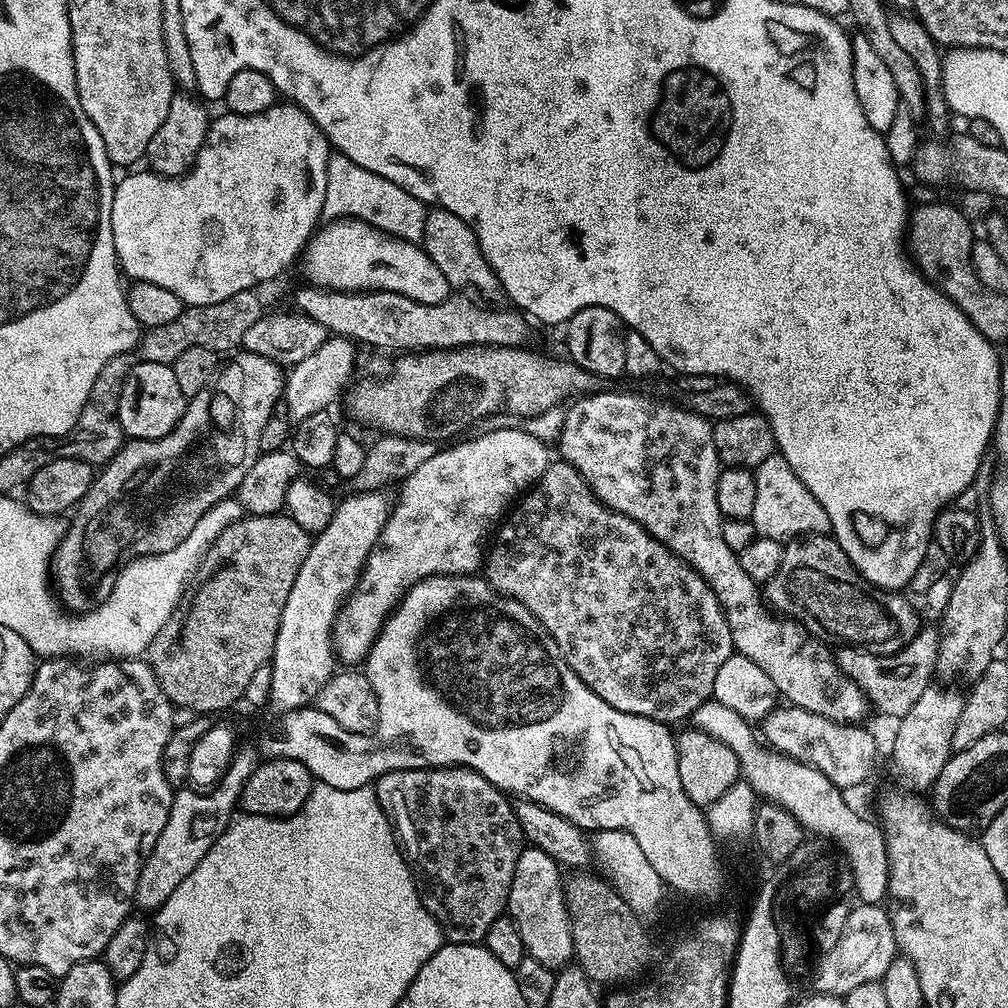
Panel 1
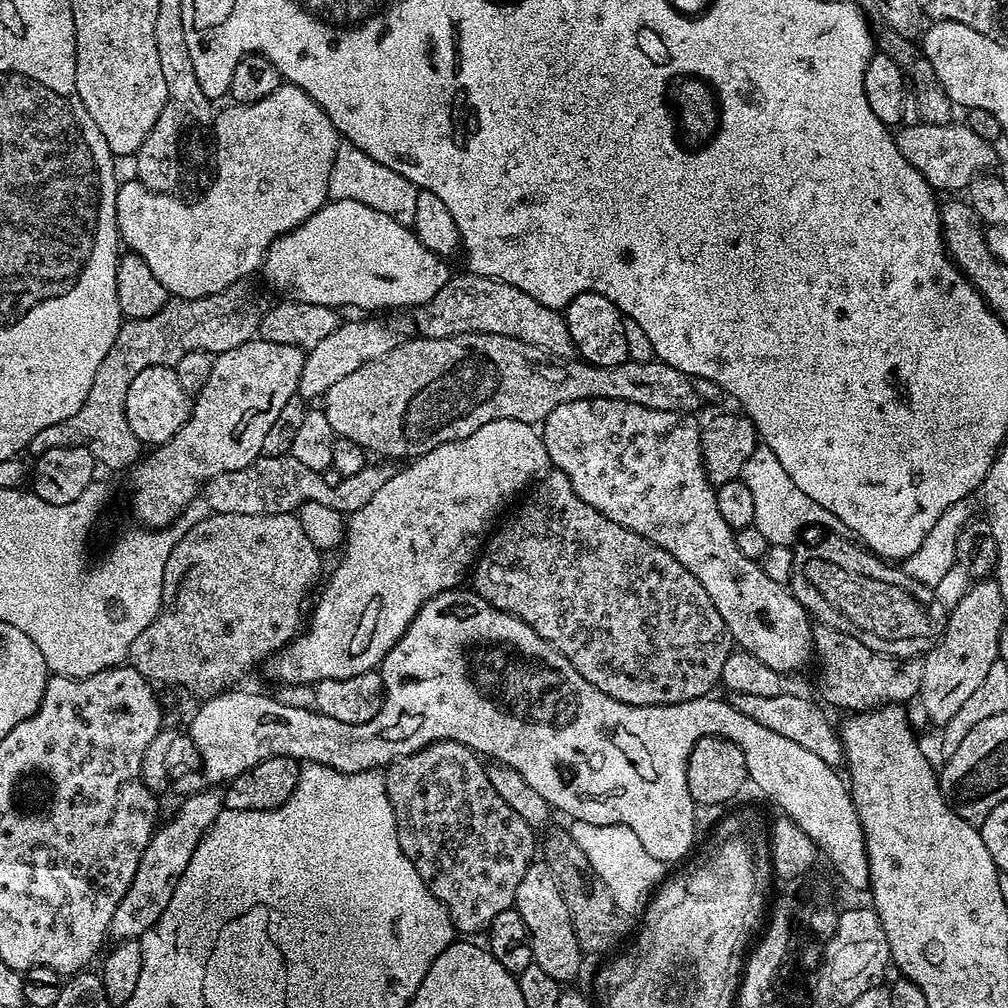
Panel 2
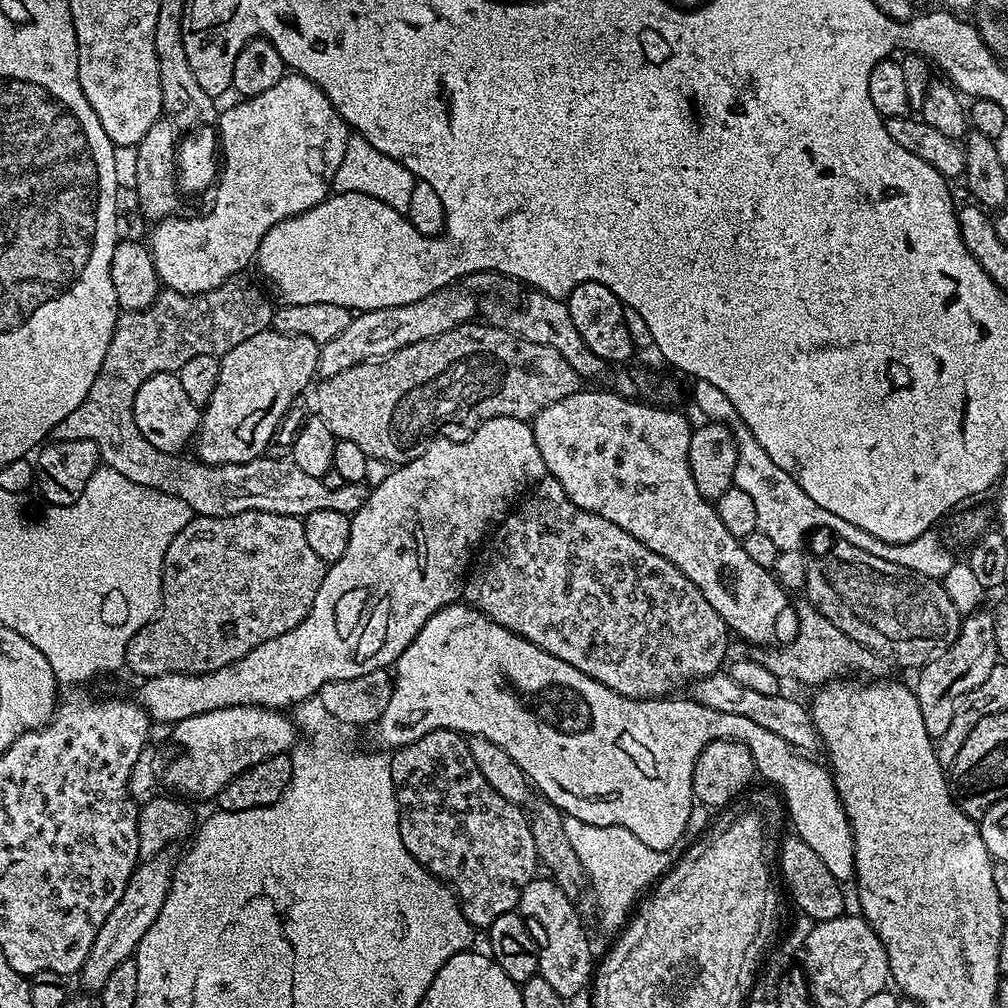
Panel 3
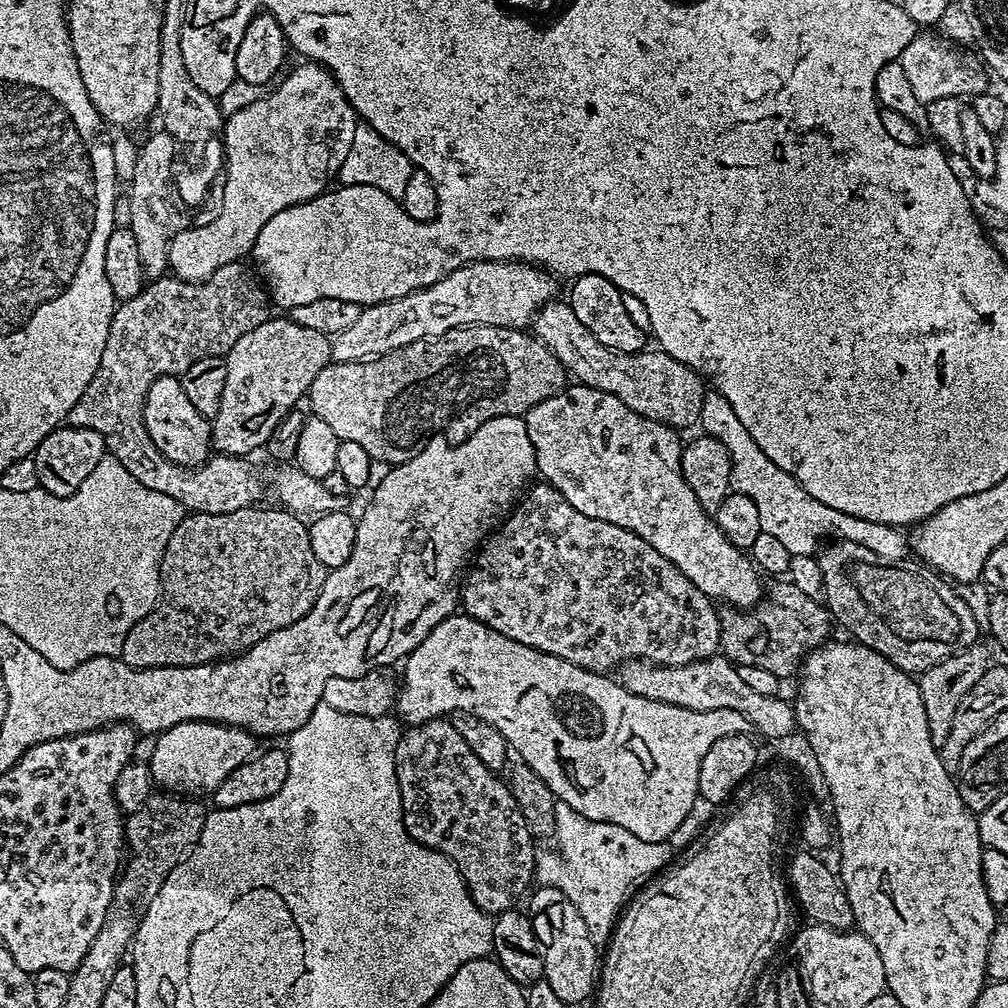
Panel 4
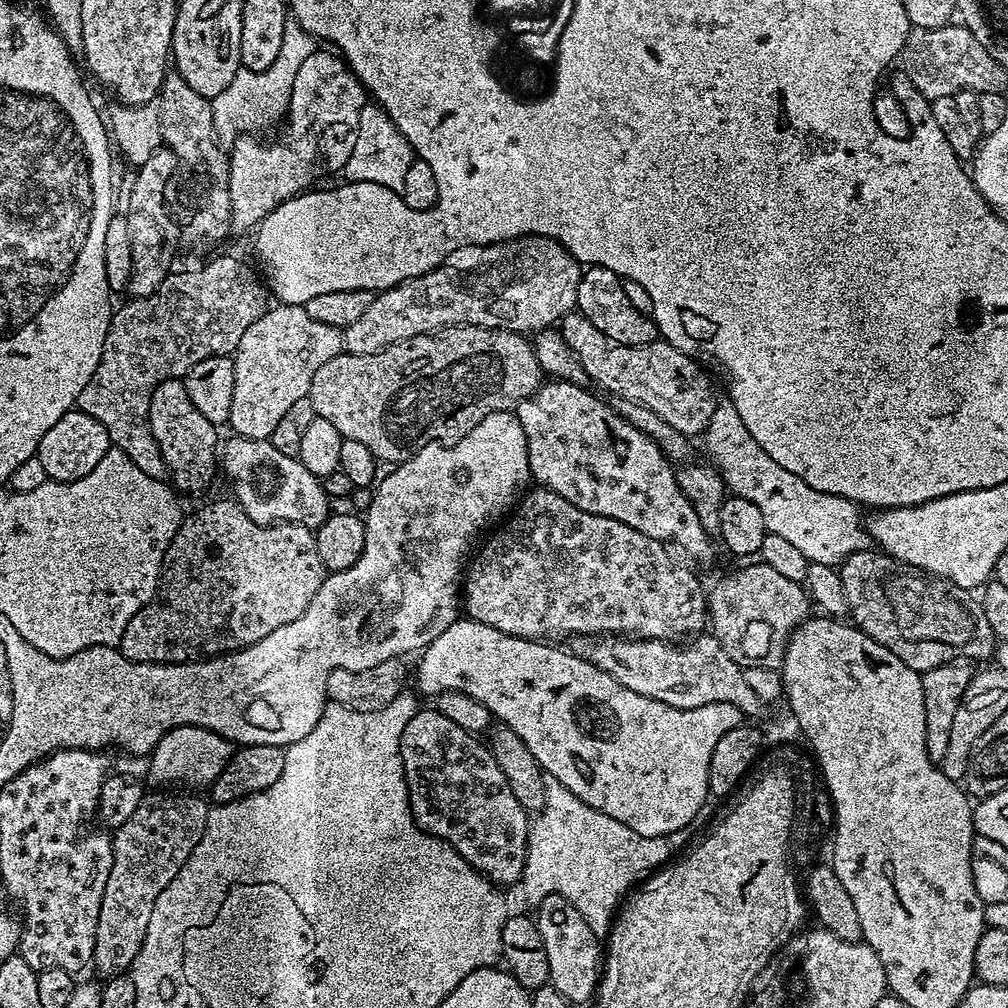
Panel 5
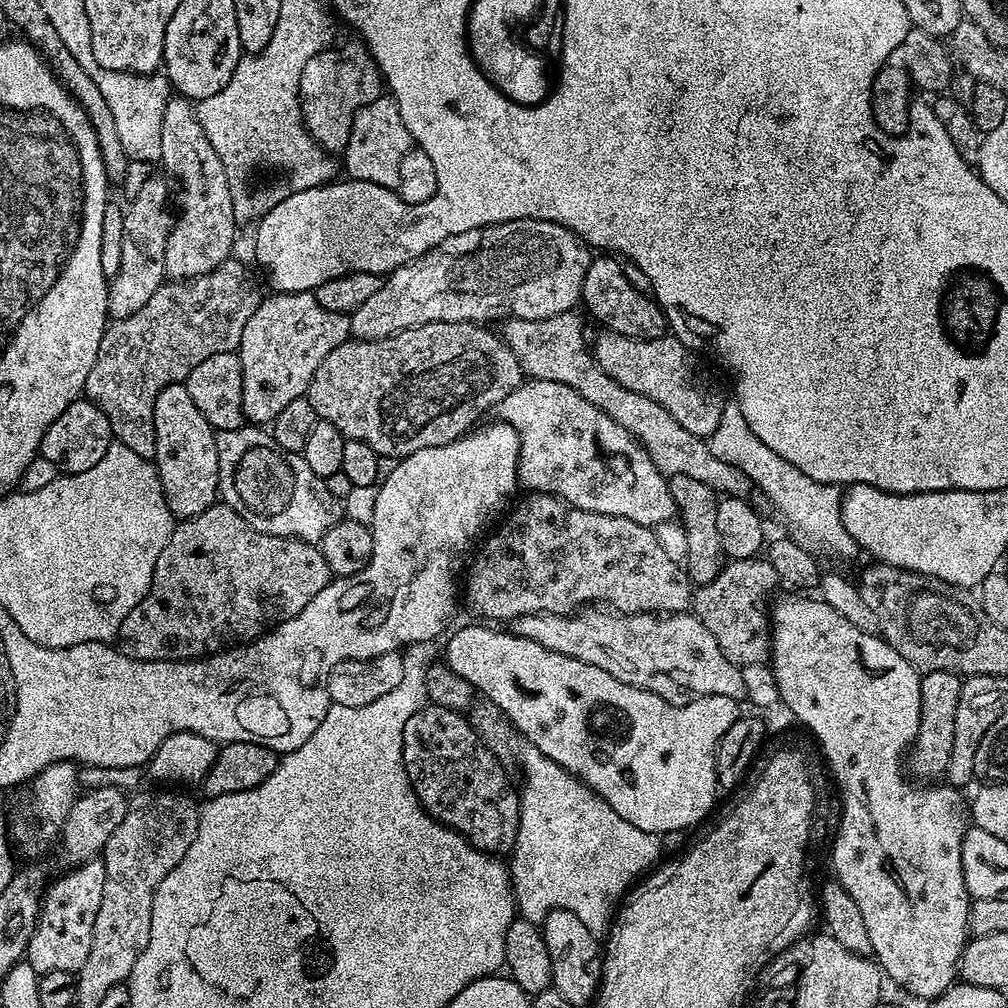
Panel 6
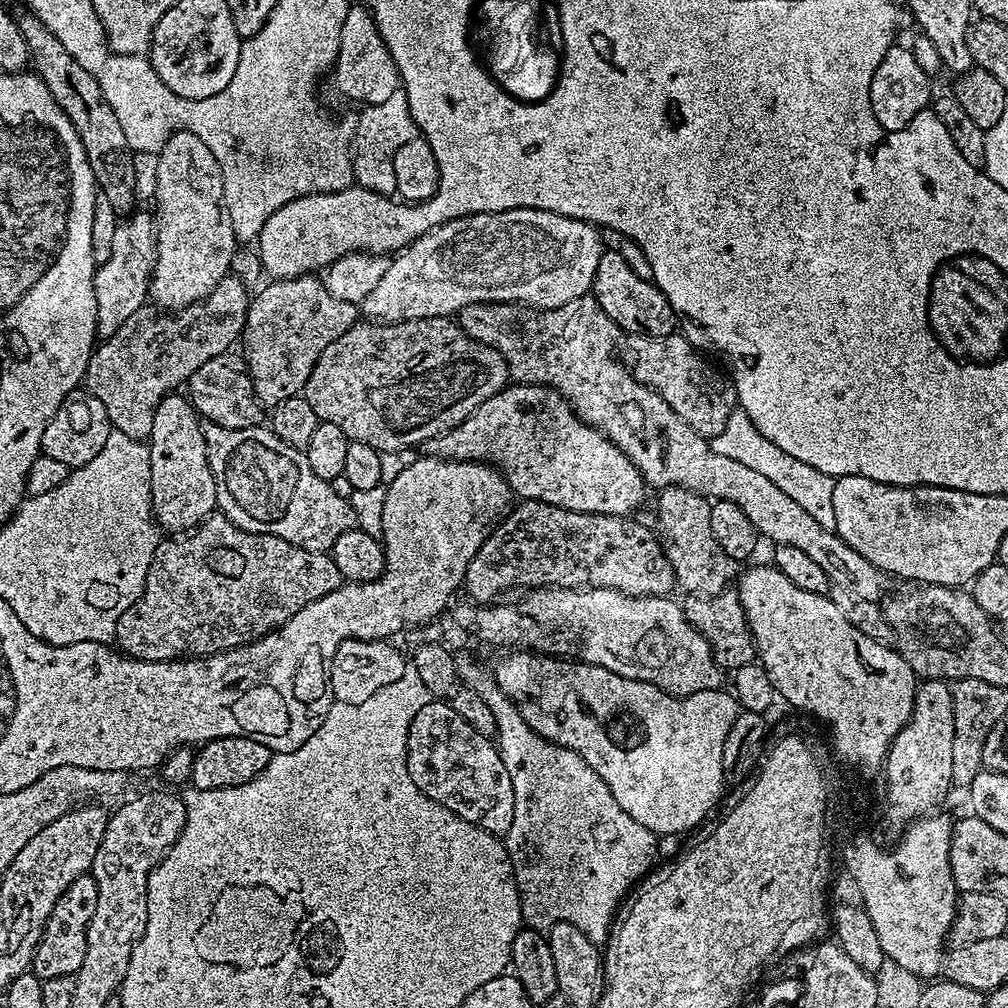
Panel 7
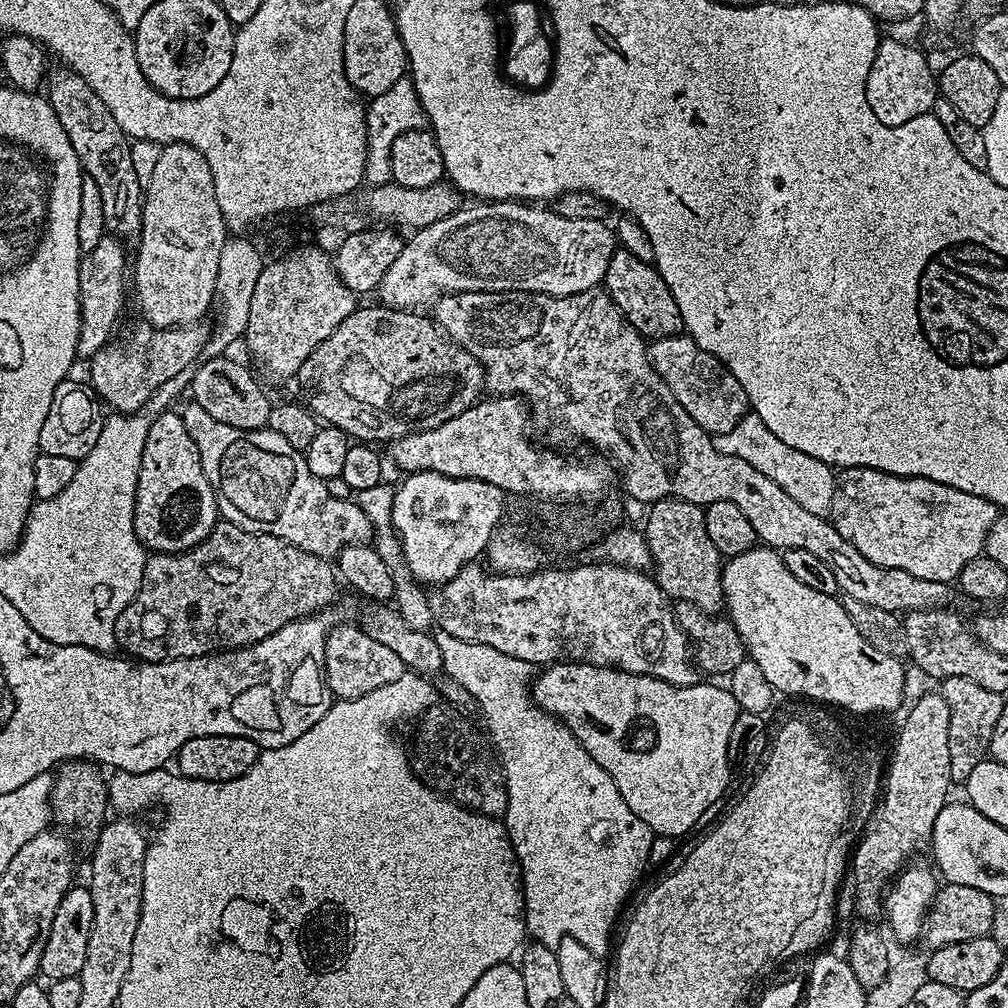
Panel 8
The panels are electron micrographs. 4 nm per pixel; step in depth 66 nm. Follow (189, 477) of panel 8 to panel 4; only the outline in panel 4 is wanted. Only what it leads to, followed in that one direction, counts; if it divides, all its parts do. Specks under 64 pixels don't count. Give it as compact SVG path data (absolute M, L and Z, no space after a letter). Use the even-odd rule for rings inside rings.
M163 376L150 386L144 403L144 421L146 430L150 430L150 438L154 438L154 446L170 458L170 462L178 462L178 466L199 468L208 463L212 448L212 425L209 417L198 414L190 402L186 390L182 390L180 376Z

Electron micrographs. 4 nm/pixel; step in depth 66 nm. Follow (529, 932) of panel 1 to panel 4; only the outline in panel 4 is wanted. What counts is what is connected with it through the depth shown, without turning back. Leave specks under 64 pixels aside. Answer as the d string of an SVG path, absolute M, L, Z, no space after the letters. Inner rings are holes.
M538 888L531 893L532 901L526 908L531 913L532 925L544 946L543 980L554 989L554 994L558 994L558 998L562 998L562 1002L576 1006L597 991L602 952L592 941L592 929L580 907L560 888Z

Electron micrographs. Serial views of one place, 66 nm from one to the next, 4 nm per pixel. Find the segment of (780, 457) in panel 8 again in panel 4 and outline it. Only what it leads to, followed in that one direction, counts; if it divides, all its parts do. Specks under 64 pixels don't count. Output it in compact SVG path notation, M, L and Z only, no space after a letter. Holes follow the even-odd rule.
M710 390L705 393L698 422L703 426L701 429L705 435L712 436L726 446L731 460L732 489L753 499L758 509L758 518L761 519L762 532L780 540L782 546L793 556L813 555L819 549L818 544L824 539L848 541L852 546L860 546L868 554L878 554L880 559L890 562L900 562L903 561L902 558L911 555L909 537L900 533L903 531L897 527L868 522L866 519L844 514L832 506L826 506L824 502L807 493L792 475L775 466L754 438L747 433L746 426L739 421L738 414L734 413L734 408L720 392Z

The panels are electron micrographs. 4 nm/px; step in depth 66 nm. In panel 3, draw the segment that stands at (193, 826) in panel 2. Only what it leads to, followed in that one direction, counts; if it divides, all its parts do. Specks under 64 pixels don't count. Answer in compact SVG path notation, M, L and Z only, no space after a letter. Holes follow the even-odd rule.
M168 854L153 856L137 864L122 898L118 898L118 906L106 914L106 922L102 922L102 930L98 930L98 938L94 938L94 946L90 946L90 954L86 954L86 962L78 973L78 979L88 987L85 989L89 993L99 993L100 988L106 986L106 978L110 978L111 972L122 966L122 962L133 959L146 930L150 930L166 902L173 871L174 860L172 862Z

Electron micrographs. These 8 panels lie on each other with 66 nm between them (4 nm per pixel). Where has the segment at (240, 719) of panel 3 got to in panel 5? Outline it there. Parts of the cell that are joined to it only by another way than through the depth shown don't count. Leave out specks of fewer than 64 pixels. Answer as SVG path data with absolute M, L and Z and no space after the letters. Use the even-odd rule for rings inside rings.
M175 727L174 730L168 731L158 741L155 750L149 753L150 768L147 777L149 781L158 784L190 786L192 788L189 789L200 790L196 788L209 787L216 780L233 751L234 746L231 741L204 727Z

